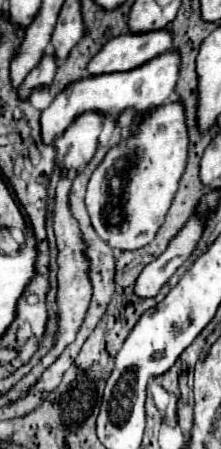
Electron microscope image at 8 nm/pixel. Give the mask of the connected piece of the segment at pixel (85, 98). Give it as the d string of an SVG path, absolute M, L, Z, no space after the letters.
M170 49L160 53L158 57L142 63L136 69L122 71L122 73L104 73L104 75L88 75L84 79L78 79L70 85L66 85L52 101L48 109L42 111L40 125L42 125L42 139L54 141L78 113L84 113L86 109L98 109L106 115L120 115L126 109L136 109L138 113L146 113L146 109L152 109L154 105L162 105L172 99L176 91L176 81L180 73L180 53Z

